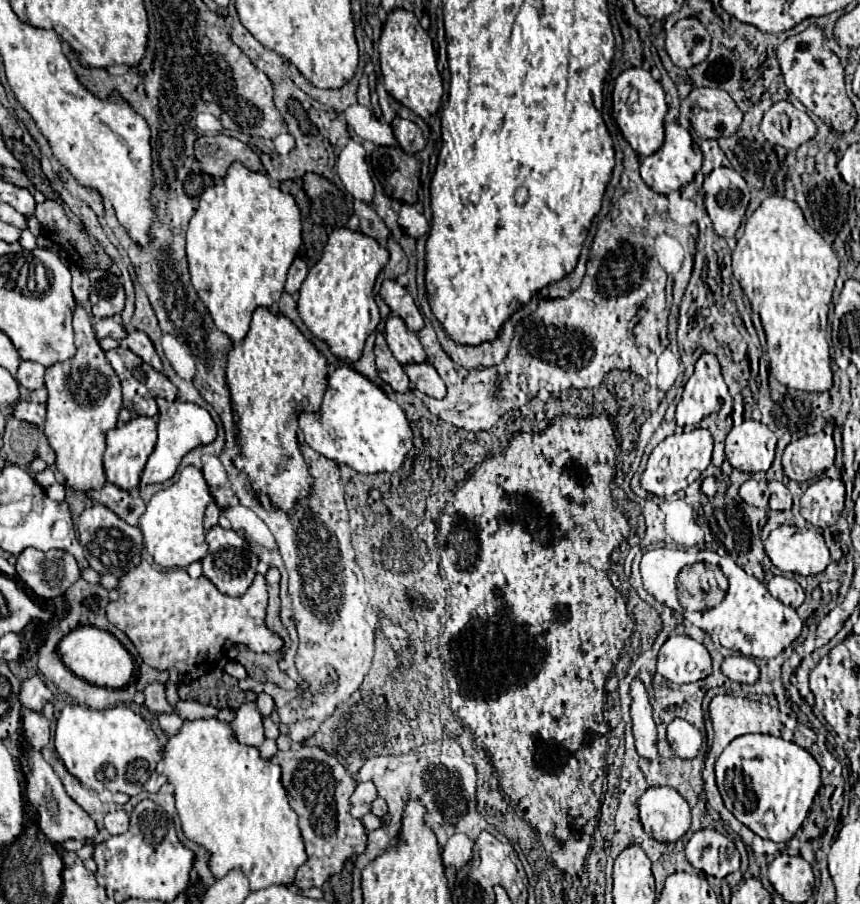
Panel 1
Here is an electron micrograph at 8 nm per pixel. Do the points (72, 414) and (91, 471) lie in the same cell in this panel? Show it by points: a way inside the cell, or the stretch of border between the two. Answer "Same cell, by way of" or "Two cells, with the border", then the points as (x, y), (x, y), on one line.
Same cell, by way of (81, 475)

